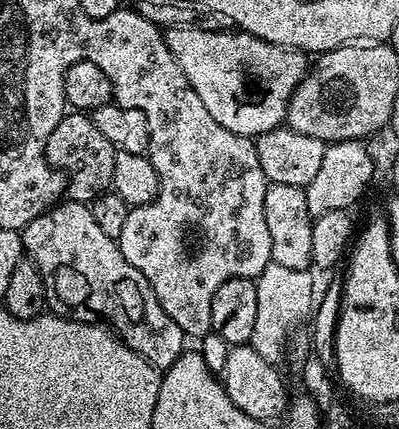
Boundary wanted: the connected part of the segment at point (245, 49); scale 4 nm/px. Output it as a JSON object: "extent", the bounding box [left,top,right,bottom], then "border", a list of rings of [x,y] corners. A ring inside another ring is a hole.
{"extent":[164,28,308,138],"border":[[[167,28],[164,37],[184,78],[188,78],[192,90],[200,94],[204,110],[208,110],[208,114],[212,114],[212,118],[216,118],[216,122],[220,122],[224,130],[232,130],[232,134],[237,136],[257,138],[279,127],[285,121],[286,107],[296,86],[306,77],[308,71],[307,53],[281,48],[279,44],[264,42],[241,30],[205,32],[195,28]]]}

